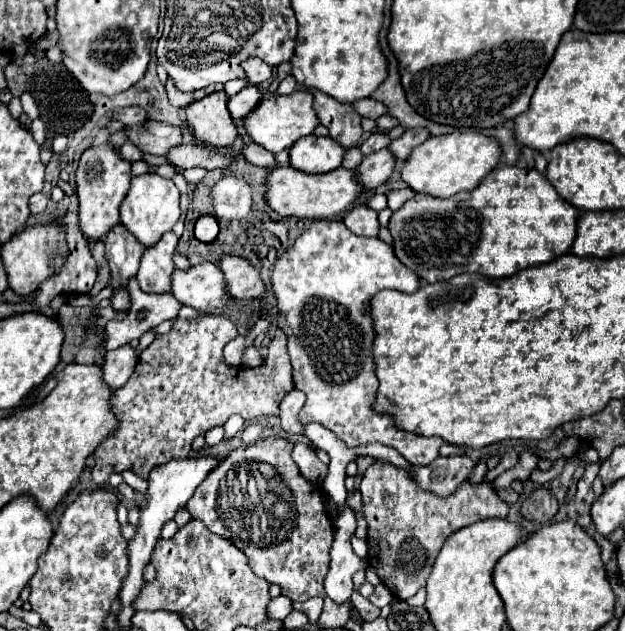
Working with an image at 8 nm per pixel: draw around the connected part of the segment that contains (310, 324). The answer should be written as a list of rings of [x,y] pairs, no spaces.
[[[316,220],[312,222],[312,226],[296,238],[294,246],[288,248],[274,264],[274,270],[272,270],[272,276],[270,276],[270,284],[272,284],[272,290],[274,290],[274,298],[276,298],[276,304],[278,304],[278,328],[284,330],[284,334],[288,336],[288,354],[290,354],[290,360],[292,360],[292,378],[294,378],[294,386],[296,390],[302,390],[306,394],[306,404],[304,408],[300,410],[300,416],[302,416],[302,422],[318,422],[322,424],[324,428],[328,428],[330,432],[334,432],[342,442],[346,442],[346,446],[360,446],[360,444],[370,444],[370,442],[380,442],[380,444],[386,444],[386,446],[392,446],[396,448],[410,464],[414,466],[428,466],[432,460],[438,458],[438,448],[444,444],[442,438],[424,438],[424,436],[418,436],[418,434],[410,434],[410,432],[402,432],[394,426],[392,418],[388,414],[374,414],[372,412],[372,404],[374,404],[374,394],[376,394],[376,374],[374,374],[374,360],[372,360],[372,354],[370,354],[370,346],[372,346],[372,340],[374,340],[374,330],[372,330],[372,318],[370,318],[370,312],[368,312],[368,302],[372,298],[372,290],[384,290],[384,288],[394,288],[394,290],[402,290],[402,292],[412,292],[420,286],[420,280],[416,278],[416,274],[412,270],[406,270],[406,266],[402,266],[402,262],[398,262],[394,258],[394,250],[390,244],[384,244],[380,238],[362,238],[362,236],[356,236],[352,234],[342,220]]]

